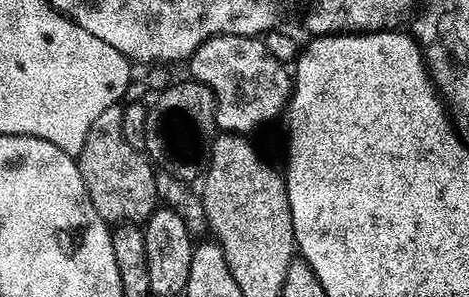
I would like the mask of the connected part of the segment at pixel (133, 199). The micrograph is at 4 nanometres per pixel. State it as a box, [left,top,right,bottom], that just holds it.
[77,104,157,224]

